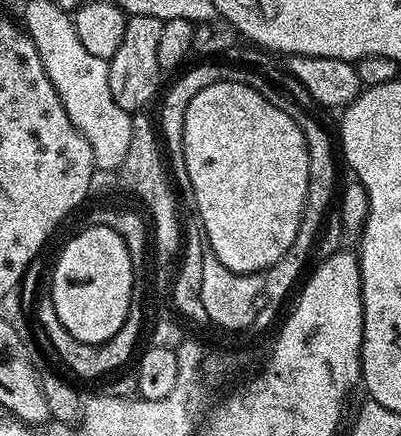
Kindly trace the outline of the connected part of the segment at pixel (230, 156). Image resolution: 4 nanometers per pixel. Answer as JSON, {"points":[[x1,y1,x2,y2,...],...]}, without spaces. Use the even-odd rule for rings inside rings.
{"points":[[214,83,201,89,189,101,189,109,185,109,183,152,185,167,193,168,189,183,195,183,194,210,199,210,197,218,203,223,202,231,211,231,211,243,215,243,215,251,223,258,225,269,248,275,254,271,266,272,266,267,274,268,297,237,299,227,295,219,301,219,299,203,303,203,303,183,309,183,306,169,309,149,293,117,277,109,277,105,261,97,247,83]]}

